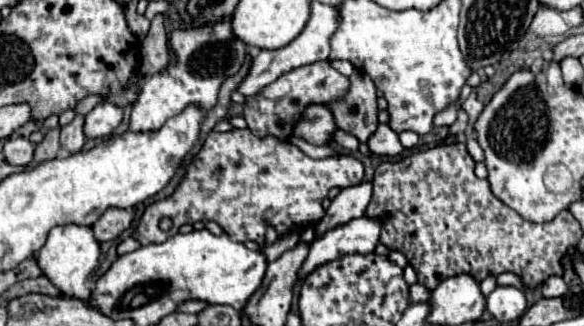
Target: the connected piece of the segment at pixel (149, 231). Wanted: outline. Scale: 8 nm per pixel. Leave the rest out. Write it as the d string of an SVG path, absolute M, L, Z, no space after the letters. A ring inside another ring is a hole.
M248 128L226 134L210 132L176 192L146 208L134 238L144 246L158 244L176 234L184 224L214 220L224 232L228 232L228 236L232 236L232 240L252 240L262 246L266 222L274 224L282 234L294 226L320 220L324 216L322 200L326 194L332 188L360 184L362 178L364 166L350 154L314 160L290 142L282 142L274 136L256 138ZM162 216L172 218L174 226L170 232L162 232L158 228Z

